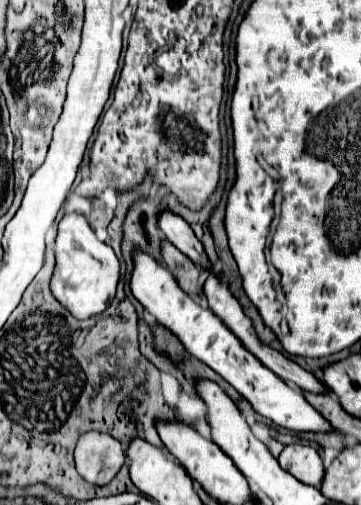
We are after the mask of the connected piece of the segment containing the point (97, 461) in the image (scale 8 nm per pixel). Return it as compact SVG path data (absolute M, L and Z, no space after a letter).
M85 433L77 443L75 463L87 483L109 485L125 463L125 449L105 433Z

